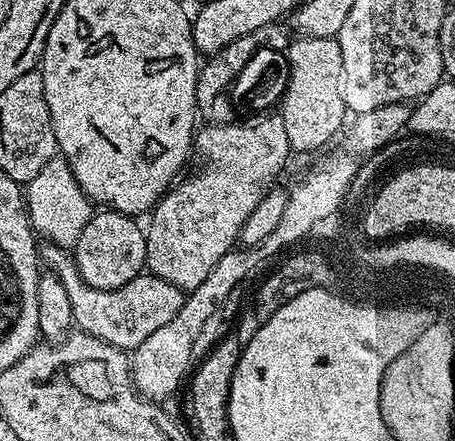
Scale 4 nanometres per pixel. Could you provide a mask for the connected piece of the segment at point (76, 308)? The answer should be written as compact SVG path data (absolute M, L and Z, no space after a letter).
M44 244L41 249L41 261L50 272L55 273L69 295L69 303L73 303L74 324L82 332L93 335L105 343L124 351L134 351L157 327L165 327L177 311L181 311L184 290L173 283L165 283L165 279L154 277L149 272L142 272L134 277L125 287L117 287L113 291L101 291L97 287L89 287L82 279L75 266L75 258L68 250L59 245Z

